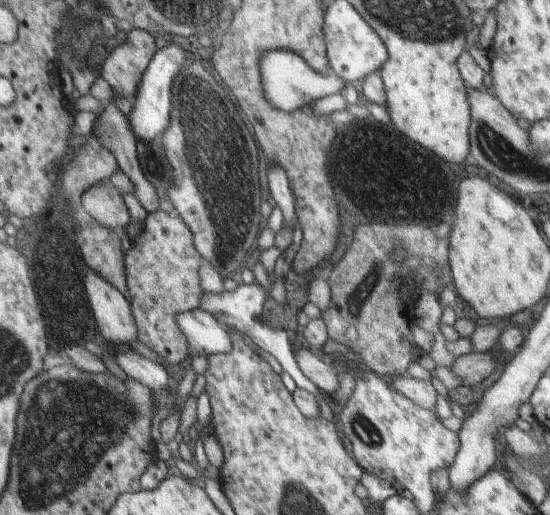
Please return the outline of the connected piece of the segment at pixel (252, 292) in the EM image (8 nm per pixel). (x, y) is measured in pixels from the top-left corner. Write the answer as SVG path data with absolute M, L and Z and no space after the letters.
M258 282L253 283L239 283L233 291L223 290L220 293L201 292L199 296L199 309L208 312L226 329L227 326L231 326L233 330L245 334L253 344L258 348L261 348L264 352L267 352L279 362L283 371L287 372L297 388L306 390L311 393L311 396L317 400L317 406L319 406L319 414L325 419L333 418L331 414L331 408L327 400L321 396L318 388L310 381L305 378L305 375L299 370L295 358L293 358L293 347L289 345L288 338L285 332L285 328L271 328L265 326L262 321L264 315L264 300L268 295L268 292L262 288Z

